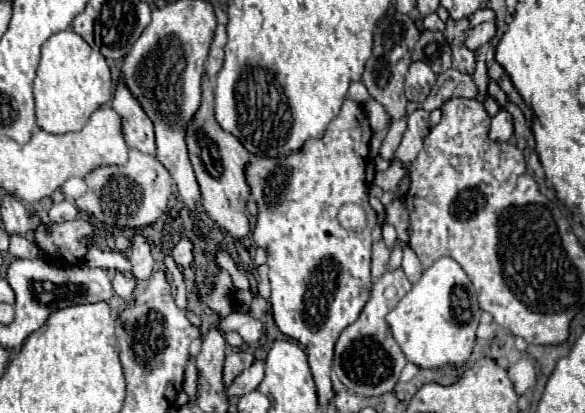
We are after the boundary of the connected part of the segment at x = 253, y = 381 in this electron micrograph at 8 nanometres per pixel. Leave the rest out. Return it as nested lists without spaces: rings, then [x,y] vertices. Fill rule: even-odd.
[[[255,359],[253,365],[249,369],[245,369],[235,381],[231,387],[227,387],[227,395],[235,395],[235,397],[241,397],[245,393],[251,393],[259,387],[259,383],[263,381],[263,375],[265,375],[265,361],[263,359]]]

